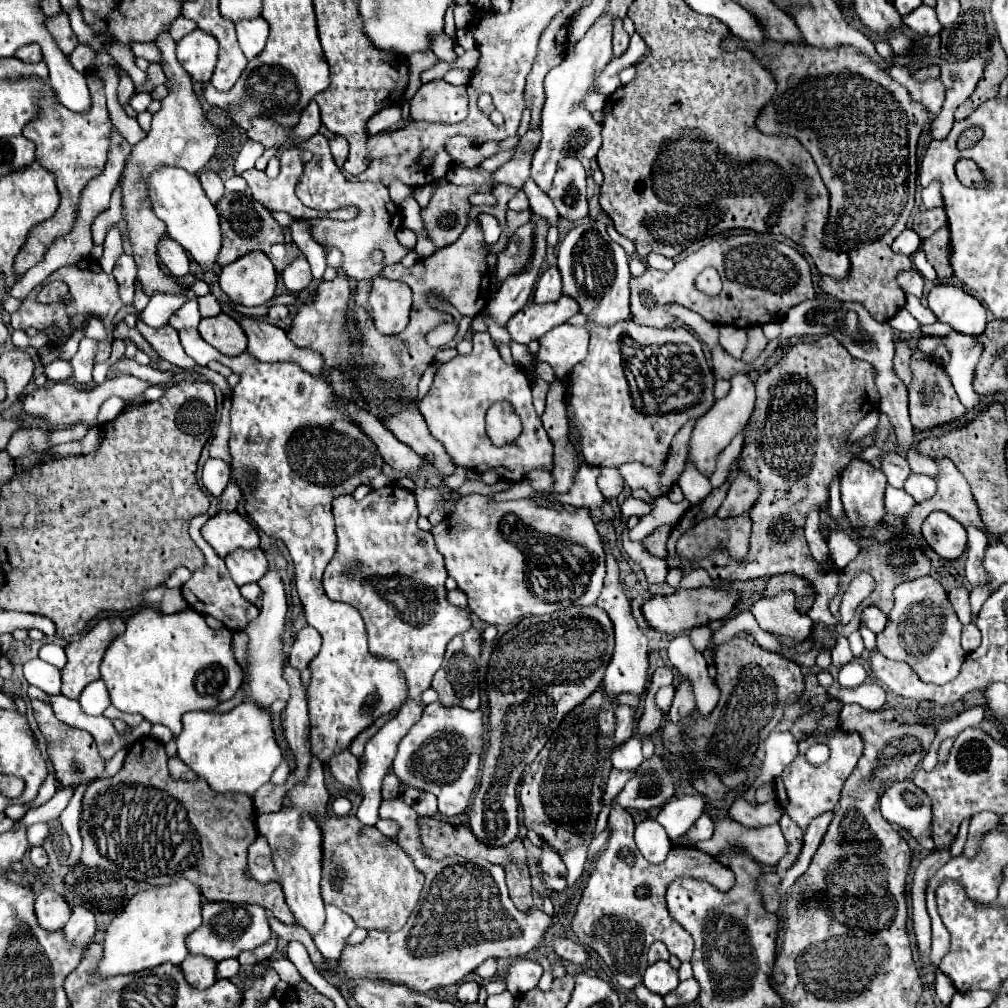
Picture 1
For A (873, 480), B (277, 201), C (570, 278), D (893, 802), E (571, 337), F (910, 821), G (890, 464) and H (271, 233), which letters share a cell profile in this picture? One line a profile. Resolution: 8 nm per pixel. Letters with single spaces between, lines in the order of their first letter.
A
B
C
D F
E
G
H

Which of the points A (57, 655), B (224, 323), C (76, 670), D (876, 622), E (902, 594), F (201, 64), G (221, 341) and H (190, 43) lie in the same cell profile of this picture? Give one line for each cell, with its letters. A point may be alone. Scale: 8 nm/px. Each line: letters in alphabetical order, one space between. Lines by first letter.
A
B G
C
D
E
F H

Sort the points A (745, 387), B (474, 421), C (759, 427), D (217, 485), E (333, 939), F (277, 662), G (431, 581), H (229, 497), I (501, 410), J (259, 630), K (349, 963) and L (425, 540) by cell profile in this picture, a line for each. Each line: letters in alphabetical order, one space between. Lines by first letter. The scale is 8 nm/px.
A
B
C
D
E
F J
G L
H
I
K

